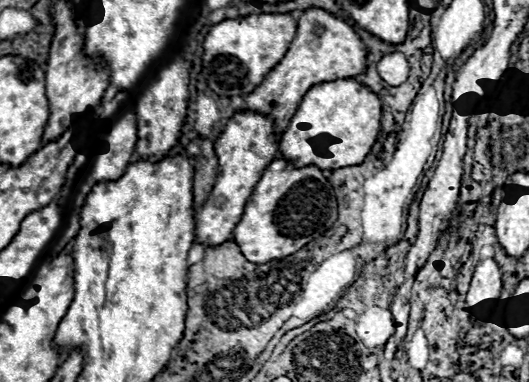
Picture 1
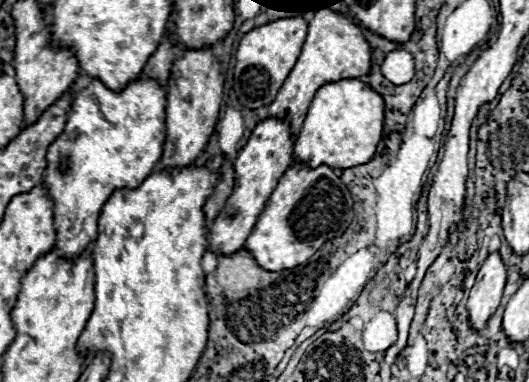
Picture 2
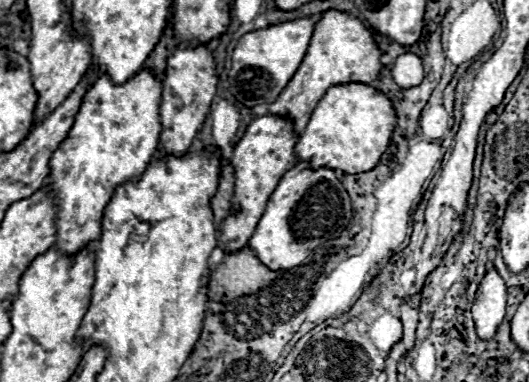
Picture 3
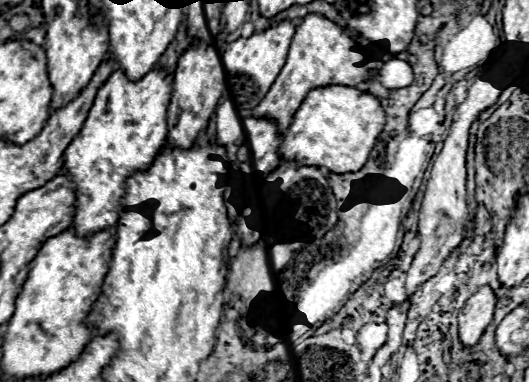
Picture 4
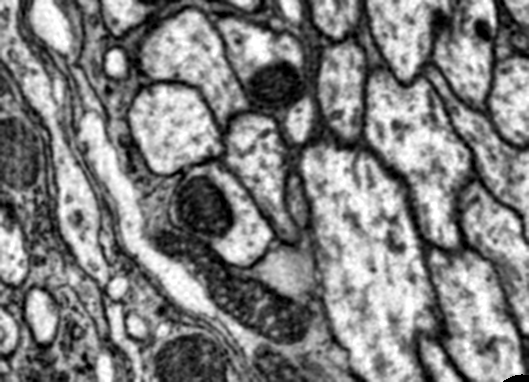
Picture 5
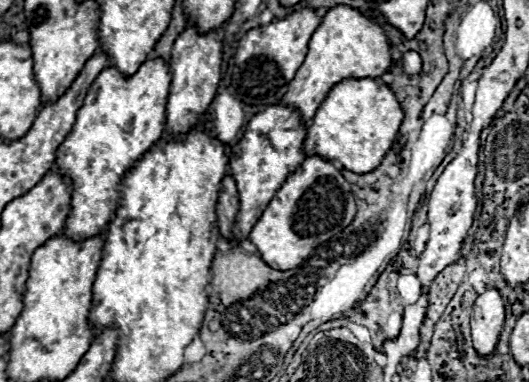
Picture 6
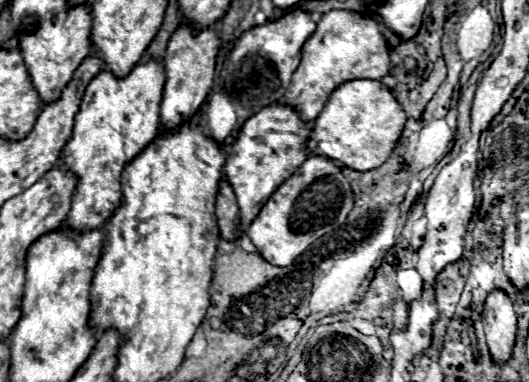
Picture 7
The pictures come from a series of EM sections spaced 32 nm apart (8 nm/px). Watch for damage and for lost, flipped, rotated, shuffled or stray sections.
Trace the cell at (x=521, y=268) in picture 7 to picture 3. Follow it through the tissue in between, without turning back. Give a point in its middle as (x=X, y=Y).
(x=521, y=238)

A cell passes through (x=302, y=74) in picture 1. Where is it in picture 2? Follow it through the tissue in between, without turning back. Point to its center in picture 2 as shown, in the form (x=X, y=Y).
(x=335, y=48)

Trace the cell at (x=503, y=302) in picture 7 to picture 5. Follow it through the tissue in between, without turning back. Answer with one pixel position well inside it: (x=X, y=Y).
(x=42, y=313)

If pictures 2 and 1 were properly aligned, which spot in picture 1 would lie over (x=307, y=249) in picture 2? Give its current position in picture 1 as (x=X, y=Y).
(x=291, y=244)

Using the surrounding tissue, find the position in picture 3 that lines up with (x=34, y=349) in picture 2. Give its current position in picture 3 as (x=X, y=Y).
(x=29, y=345)

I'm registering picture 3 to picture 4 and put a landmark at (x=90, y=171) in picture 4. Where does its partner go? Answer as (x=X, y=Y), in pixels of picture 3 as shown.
(x=78, y=177)

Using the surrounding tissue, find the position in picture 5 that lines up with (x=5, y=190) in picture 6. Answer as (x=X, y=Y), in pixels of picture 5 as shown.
(x=519, y=196)

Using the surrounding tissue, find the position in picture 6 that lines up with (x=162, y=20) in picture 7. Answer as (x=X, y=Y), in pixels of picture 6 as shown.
(x=171, y=16)

